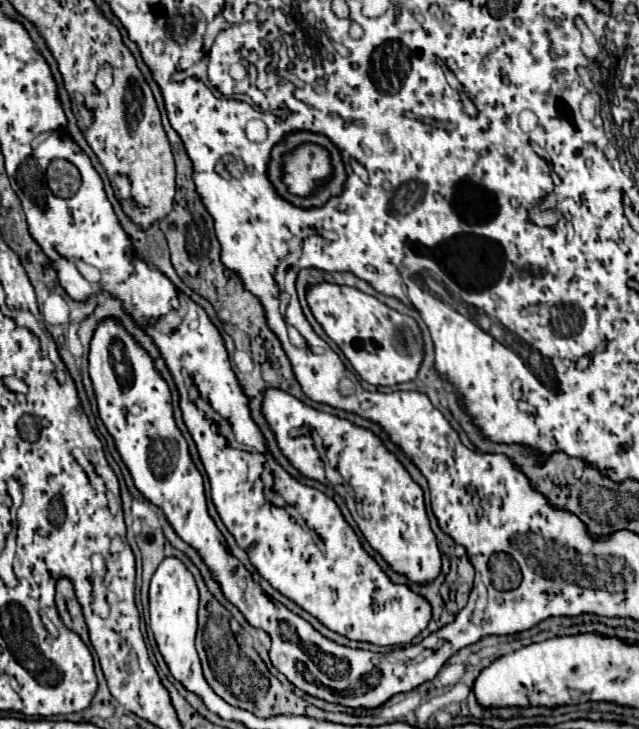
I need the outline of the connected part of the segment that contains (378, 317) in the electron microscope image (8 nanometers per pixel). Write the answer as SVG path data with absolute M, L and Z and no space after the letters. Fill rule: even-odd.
M316 283L314 287L308 287L306 301L314 319L340 347L344 357L364 381L372 385L392 387L416 377L422 363L422 337L414 319L400 315L376 297L346 285ZM402 327L404 331L398 333L398 329ZM396 333L402 337L400 341L396 339Z

